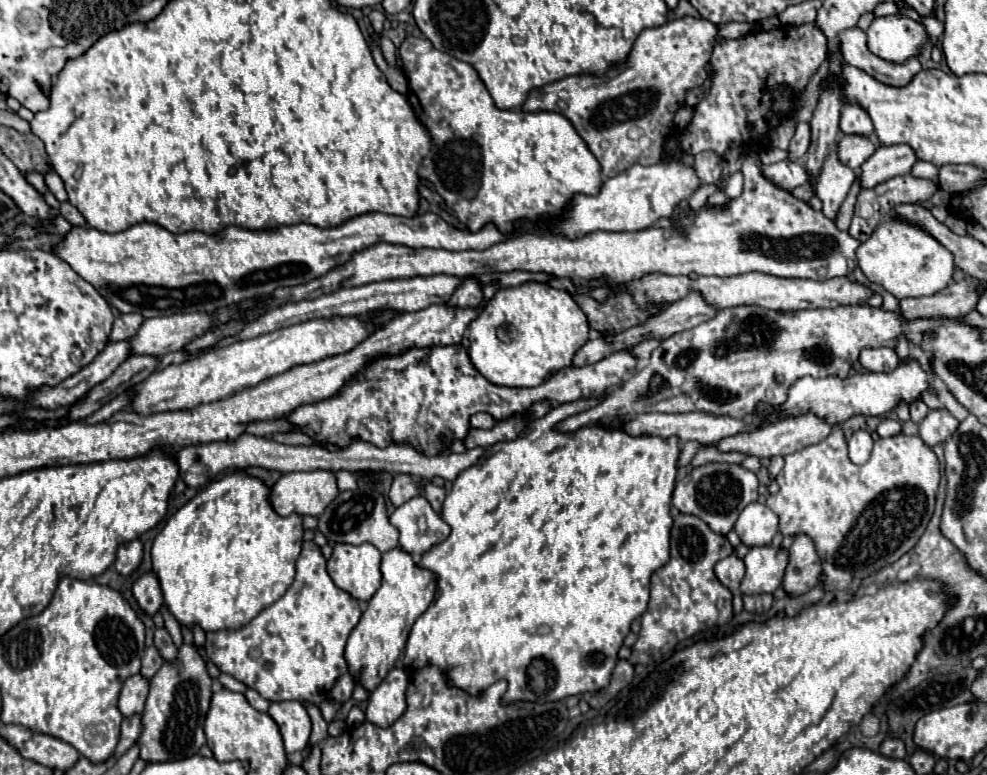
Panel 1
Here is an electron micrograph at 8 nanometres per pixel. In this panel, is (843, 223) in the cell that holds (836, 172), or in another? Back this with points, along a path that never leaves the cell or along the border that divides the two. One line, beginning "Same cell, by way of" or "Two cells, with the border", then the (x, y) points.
Two cells, with the border (834, 220), (836, 218), (840, 205), (848, 196), (848, 193), (850, 192), (850, 189), (853, 183), (855, 182), (855, 178), (857, 177)

